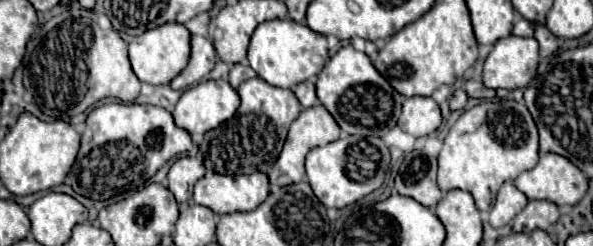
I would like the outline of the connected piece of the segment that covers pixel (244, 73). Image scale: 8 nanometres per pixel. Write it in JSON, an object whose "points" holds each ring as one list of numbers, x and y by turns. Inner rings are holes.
{"points":[[237,63,237,65,233,65,231,71,229,71,229,83,231,83,233,89,237,89,243,81,247,81,247,79,251,79,251,77,255,77,255,71,253,71,247,63]]}

